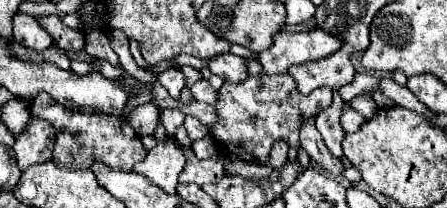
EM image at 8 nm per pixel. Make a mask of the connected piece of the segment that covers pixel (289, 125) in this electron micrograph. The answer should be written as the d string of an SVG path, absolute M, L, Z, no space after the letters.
M259 75L249 77L243 83L225 83L219 89L217 113L219 123L211 127L219 147L237 147L235 155L243 161L257 161L267 165L271 145L277 139L287 141L291 147L299 147L299 127L305 119L315 117L319 111L331 105L333 91L327 87L311 91L311 95L299 95L291 75Z

